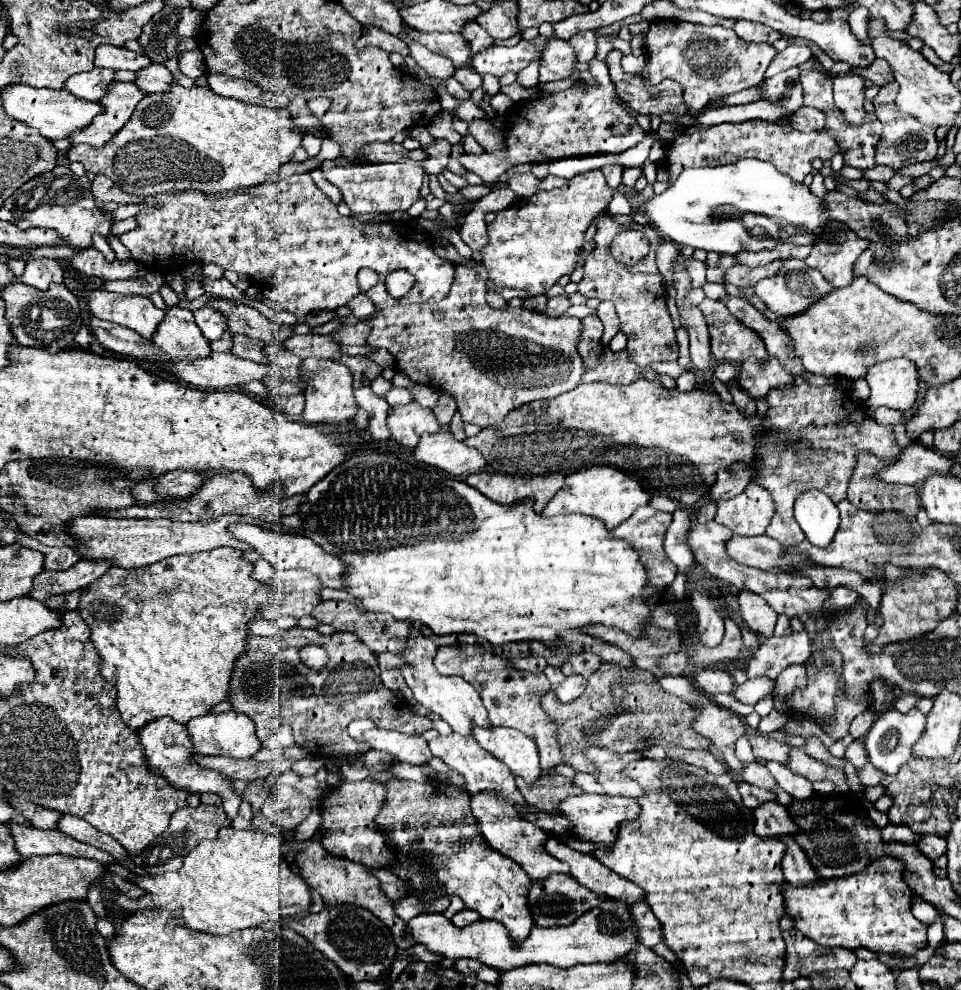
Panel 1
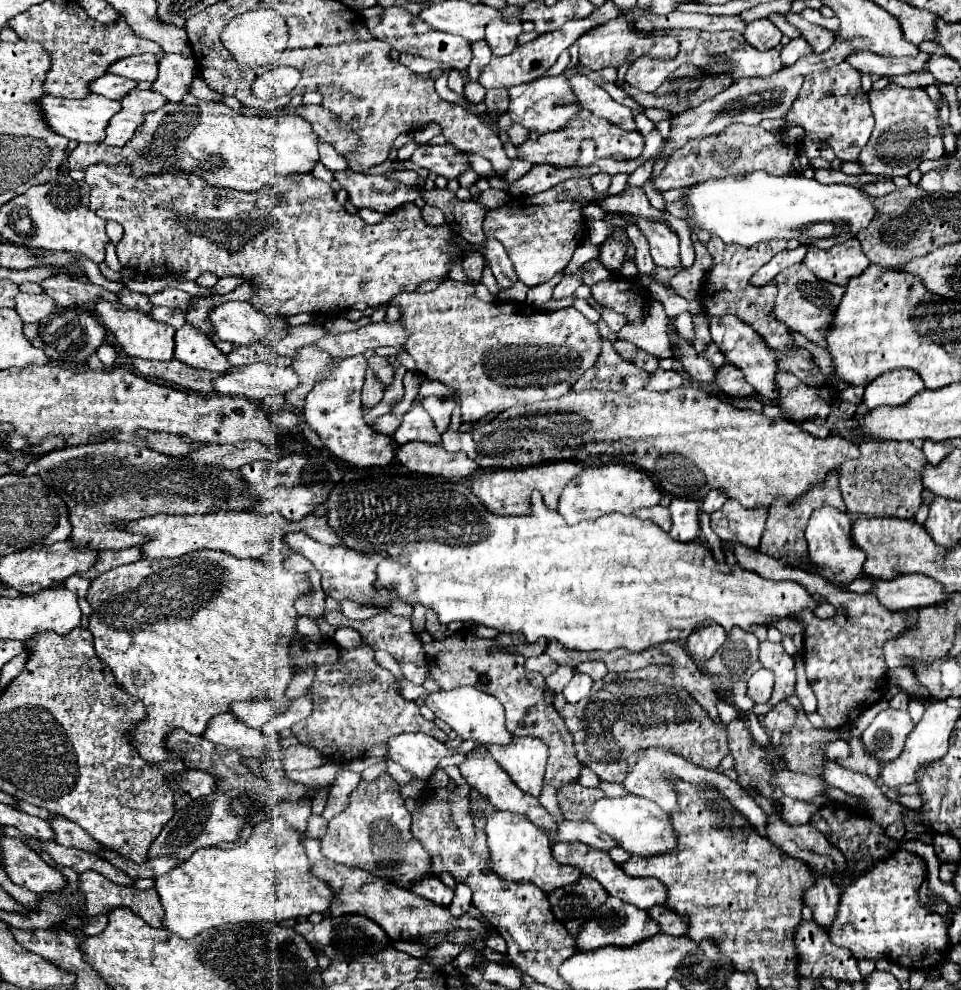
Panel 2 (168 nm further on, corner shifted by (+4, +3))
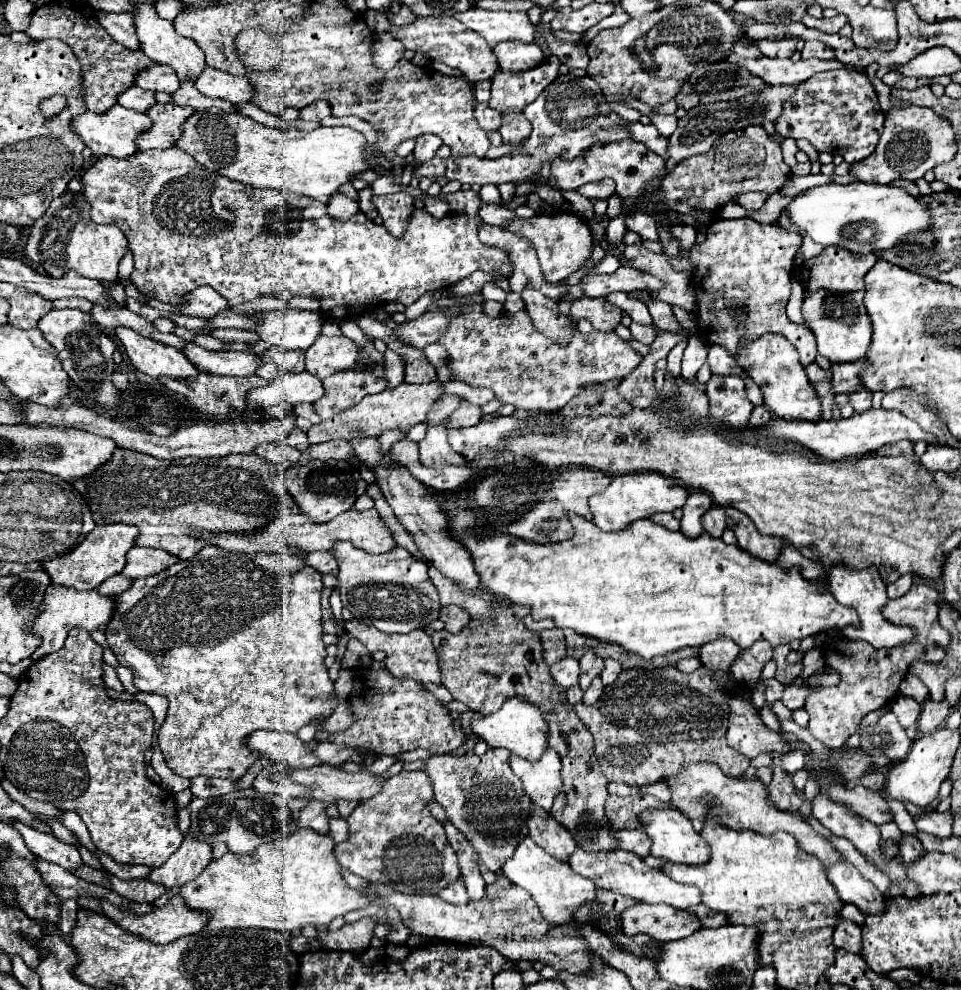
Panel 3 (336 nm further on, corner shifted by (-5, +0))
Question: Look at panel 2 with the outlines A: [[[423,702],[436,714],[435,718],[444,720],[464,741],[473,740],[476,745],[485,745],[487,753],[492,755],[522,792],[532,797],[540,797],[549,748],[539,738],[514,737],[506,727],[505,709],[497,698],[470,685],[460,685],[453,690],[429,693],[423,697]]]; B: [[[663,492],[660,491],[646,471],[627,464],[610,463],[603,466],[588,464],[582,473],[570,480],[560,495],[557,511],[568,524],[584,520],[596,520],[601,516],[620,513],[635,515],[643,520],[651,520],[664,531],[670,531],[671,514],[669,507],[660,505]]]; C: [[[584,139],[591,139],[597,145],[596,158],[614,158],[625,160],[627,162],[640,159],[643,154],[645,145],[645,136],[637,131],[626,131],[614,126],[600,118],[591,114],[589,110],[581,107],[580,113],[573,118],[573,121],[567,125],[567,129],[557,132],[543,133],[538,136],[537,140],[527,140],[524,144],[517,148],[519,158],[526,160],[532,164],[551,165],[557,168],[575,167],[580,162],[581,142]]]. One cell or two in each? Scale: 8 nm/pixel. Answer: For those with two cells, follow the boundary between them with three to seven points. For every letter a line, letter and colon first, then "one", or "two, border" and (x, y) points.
A: two, border (515, 737), (514, 741), (510, 744), (491, 743), (485, 745)
B: two, border (659, 505), (637, 508), (633, 514)
C: one

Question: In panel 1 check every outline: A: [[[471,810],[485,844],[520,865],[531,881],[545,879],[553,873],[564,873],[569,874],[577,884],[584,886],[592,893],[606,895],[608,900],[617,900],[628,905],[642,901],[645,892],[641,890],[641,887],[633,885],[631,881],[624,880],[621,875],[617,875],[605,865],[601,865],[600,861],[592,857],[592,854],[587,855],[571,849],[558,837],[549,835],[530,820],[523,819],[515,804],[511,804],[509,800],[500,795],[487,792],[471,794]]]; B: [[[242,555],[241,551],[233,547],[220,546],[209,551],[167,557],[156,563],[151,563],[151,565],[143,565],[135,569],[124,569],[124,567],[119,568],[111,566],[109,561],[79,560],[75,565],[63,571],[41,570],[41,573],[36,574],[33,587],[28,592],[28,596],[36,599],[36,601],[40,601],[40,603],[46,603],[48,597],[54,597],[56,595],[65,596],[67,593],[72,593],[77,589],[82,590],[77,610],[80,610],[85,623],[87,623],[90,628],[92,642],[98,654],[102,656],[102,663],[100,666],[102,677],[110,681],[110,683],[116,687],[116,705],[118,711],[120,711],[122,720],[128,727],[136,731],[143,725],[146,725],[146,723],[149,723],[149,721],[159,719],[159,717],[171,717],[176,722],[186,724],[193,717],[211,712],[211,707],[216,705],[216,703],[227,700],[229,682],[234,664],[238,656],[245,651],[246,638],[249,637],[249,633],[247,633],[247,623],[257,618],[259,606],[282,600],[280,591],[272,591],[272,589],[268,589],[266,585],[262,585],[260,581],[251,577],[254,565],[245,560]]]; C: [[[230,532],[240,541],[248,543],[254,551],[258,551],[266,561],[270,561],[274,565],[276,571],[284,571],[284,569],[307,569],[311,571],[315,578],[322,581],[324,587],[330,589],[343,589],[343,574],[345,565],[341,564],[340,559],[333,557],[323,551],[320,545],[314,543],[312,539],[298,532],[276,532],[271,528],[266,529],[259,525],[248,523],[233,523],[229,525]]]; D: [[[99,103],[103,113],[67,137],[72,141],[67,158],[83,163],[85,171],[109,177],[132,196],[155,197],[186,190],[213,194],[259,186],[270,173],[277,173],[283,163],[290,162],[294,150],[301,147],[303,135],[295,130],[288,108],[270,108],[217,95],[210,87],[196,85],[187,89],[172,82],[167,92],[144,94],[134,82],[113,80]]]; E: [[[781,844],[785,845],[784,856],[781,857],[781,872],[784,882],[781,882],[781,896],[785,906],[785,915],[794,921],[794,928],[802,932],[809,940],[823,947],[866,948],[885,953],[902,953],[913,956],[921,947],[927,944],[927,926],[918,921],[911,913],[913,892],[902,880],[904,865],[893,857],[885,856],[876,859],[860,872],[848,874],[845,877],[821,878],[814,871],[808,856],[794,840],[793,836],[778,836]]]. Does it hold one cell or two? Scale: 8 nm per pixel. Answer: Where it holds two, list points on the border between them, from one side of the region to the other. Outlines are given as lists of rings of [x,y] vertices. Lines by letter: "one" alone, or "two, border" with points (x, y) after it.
A: two, border (549, 835), (544, 840), (544, 849), (557, 859), (562, 860), (568, 866), (569, 873)
B: two, border (111, 566), (90, 586), (81, 589)
C: one
D: two, border (145, 94), (122, 126), (101, 146), (96, 147), (86, 143), (72, 145)
E: two, border (821, 879), (800, 883), (793, 883), (787, 879), (784, 880)

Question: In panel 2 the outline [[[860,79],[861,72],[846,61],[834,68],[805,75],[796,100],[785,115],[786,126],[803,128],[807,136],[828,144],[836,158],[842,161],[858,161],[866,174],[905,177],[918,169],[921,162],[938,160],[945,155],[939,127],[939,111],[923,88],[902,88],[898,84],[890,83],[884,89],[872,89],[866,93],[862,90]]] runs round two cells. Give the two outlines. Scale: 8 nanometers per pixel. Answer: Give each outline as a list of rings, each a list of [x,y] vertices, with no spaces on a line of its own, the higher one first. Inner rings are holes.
[[[846,61],[834,68],[805,75],[796,100],[785,115],[786,126],[803,128],[807,136],[828,144],[836,158],[857,162],[875,125],[868,94],[863,92],[860,79],[861,72]]]
[[[898,84],[868,93],[875,125],[867,146],[860,152],[858,164],[866,174],[909,176],[926,160],[938,160],[945,155],[939,111],[923,88],[902,88]]]

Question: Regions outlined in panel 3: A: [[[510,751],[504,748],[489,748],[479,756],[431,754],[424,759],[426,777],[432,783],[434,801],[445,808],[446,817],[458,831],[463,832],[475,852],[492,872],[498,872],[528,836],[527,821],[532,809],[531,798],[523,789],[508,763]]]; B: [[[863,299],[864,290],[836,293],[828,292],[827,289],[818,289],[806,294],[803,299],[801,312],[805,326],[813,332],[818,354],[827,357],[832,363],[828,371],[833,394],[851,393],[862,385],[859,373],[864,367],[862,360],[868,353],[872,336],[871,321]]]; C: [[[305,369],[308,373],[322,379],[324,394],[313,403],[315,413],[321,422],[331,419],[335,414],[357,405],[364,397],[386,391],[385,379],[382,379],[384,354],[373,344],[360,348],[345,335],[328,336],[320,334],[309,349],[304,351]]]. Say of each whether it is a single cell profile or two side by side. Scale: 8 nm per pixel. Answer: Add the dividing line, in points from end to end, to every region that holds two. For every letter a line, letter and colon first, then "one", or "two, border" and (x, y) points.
A: one
B: two, border (861, 360), (855, 359), (832, 363)
C: two, border (381, 377), (368, 371), (346, 368), (333, 372), (322, 380)

